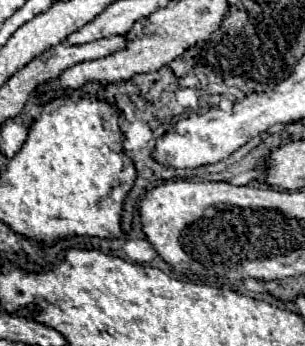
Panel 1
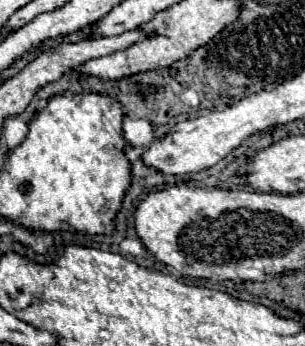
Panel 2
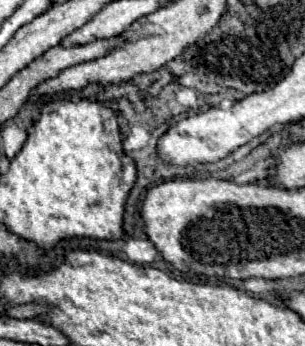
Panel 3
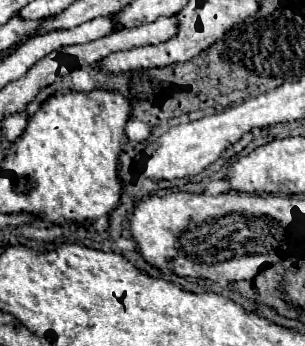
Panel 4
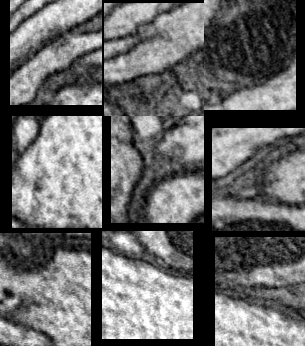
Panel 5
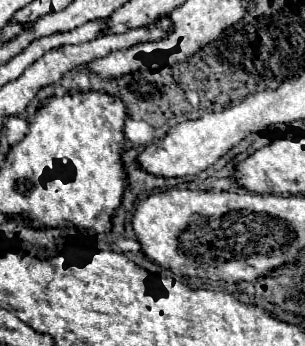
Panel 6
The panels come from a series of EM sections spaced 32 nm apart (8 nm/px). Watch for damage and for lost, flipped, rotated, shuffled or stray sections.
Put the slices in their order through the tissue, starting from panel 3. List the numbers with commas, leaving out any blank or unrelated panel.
3, 1, 5, 2, 6, 4

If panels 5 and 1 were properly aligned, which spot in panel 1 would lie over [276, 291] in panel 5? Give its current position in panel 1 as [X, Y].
[265, 285]

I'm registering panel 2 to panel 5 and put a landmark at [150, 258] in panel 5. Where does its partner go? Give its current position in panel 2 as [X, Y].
[161, 265]

